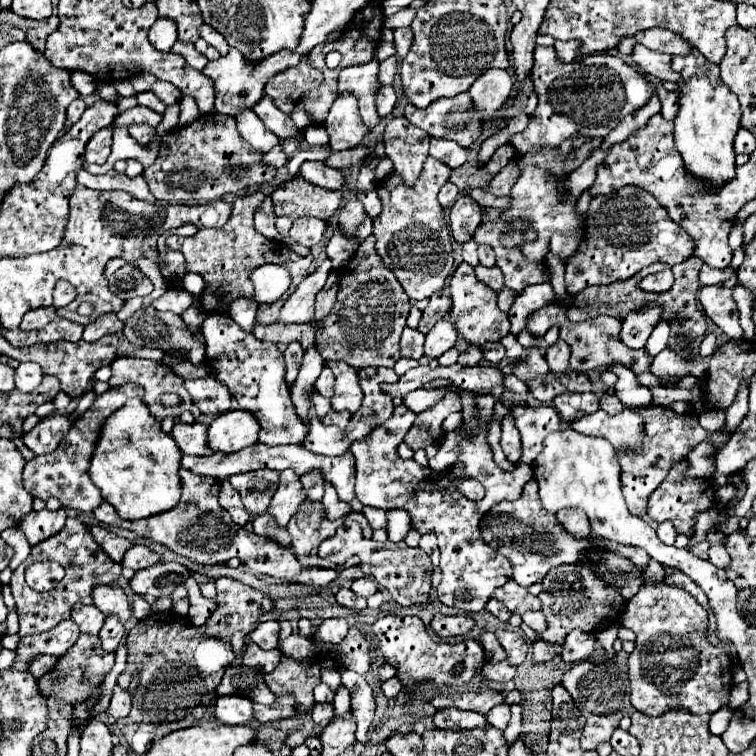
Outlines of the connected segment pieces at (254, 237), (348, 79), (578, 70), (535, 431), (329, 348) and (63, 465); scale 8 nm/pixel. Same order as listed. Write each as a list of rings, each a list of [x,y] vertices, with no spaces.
[[[262,192],[238,198],[234,202],[232,208],[232,216],[226,222],[226,226],[222,228],[200,228],[196,232],[196,236],[192,238],[182,238],[182,236],[168,236],[166,244],[172,250],[180,250],[188,262],[188,272],[196,272],[204,278],[206,288],[202,292],[202,306],[206,312],[214,312],[214,310],[228,310],[230,302],[238,296],[250,296],[252,294],[252,280],[250,280],[250,272],[262,264],[280,264],[286,266],[292,282],[290,288],[286,290],[286,298],[290,296],[290,292],[294,292],[298,288],[298,284],[306,278],[308,268],[312,264],[312,256],[298,256],[292,254],[282,242],[274,242],[264,238],[262,234],[258,234],[254,230],[254,212],[258,208],[258,204],[264,200]]]
[[[372,58],[366,64],[356,64],[350,68],[344,68],[340,72],[338,90],[350,90],[358,98],[362,120],[368,120],[368,128],[374,128],[380,122],[380,116],[376,112],[376,92],[380,88],[378,82],[378,66],[380,62]]]
[[[536,46],[532,80],[538,92],[538,106],[526,130],[510,138],[518,152],[534,152],[534,148],[544,146],[558,148],[564,140],[576,136],[608,136],[626,114],[642,108],[652,98],[652,86],[646,76],[618,56],[592,54],[578,62],[562,64],[554,48]]]
[[[518,406],[512,410],[516,428],[522,436],[522,462],[532,464],[532,460],[542,450],[542,442],[550,432],[560,430],[560,416],[548,406]]]
[[[370,234],[340,272],[334,312],[330,310],[322,318],[322,332],[316,336],[316,348],[324,360],[344,360],[356,370],[366,366],[394,368],[400,358],[400,334],[410,312],[410,298],[400,288],[396,276],[382,264],[374,244],[376,240]]]
[[[124,384],[124,386],[110,388],[108,392],[100,394],[94,402],[94,404],[100,404],[100,408],[86,410],[72,424],[70,432],[66,434],[66,438],[62,438],[62,444],[58,444],[58,448],[54,452],[34,456],[30,462],[26,462],[26,468],[24,468],[26,490],[34,498],[40,498],[40,500],[48,500],[48,498],[54,496],[62,502],[64,508],[74,508],[74,510],[82,510],[82,512],[92,512],[94,508],[98,508],[104,500],[102,500],[102,494],[98,492],[98,488],[92,484],[92,480],[88,476],[90,456],[94,452],[94,444],[98,442],[98,432],[102,430],[106,416],[112,416],[130,398],[142,398],[142,396],[144,396],[144,388],[138,386],[138,384]]]

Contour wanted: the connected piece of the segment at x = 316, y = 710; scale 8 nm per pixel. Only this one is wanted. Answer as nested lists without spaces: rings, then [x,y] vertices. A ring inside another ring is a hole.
[[[316,704],[312,708],[310,716],[312,716],[312,720],[316,724],[324,724],[326,726],[330,720],[334,720],[334,708],[332,708],[332,704]]]

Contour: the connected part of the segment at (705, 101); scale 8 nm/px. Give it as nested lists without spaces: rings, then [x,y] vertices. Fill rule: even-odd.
[[[692,50],[688,56],[674,56],[672,68],[682,74],[680,110],[674,120],[674,146],[692,178],[700,180],[704,186],[712,186],[708,190],[718,190],[736,176],[734,136],[740,130],[742,118],[738,98],[722,84],[718,66],[710,64],[698,50]]]

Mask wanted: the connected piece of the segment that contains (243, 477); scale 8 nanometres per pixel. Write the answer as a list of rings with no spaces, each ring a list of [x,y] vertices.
[[[256,470],[256,472],[230,476],[228,482],[240,492],[244,508],[252,516],[256,516],[268,510],[270,500],[278,488],[278,476],[280,472],[276,470]]]

